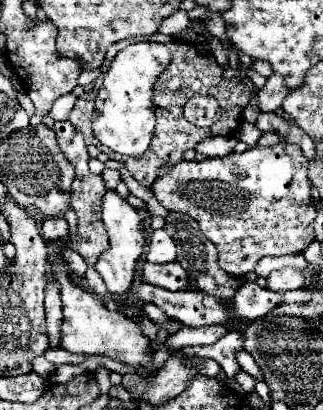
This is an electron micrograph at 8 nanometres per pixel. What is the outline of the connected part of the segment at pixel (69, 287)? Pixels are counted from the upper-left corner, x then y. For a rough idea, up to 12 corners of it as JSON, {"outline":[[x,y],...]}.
{"outline":[[54,263],[62,345],[154,375],[150,339]]}

